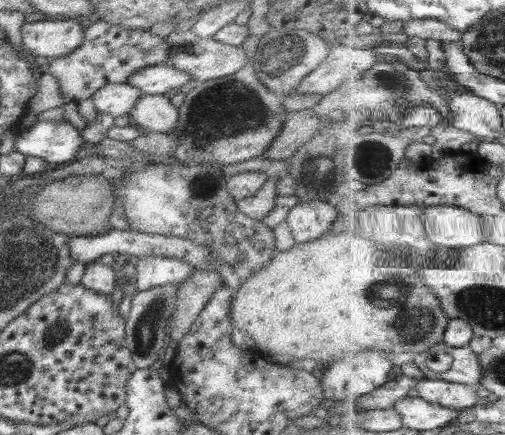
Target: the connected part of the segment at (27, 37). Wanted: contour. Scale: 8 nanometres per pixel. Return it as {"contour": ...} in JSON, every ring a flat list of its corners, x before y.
{"contour":[[27,18,20,26,21,44,36,57,61,57,71,53,83,37,80,22,76,19]]}

